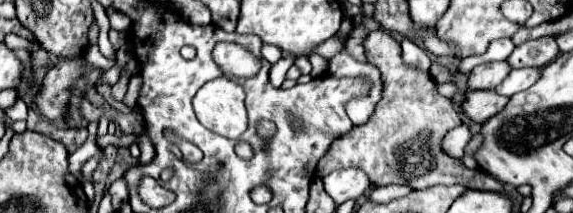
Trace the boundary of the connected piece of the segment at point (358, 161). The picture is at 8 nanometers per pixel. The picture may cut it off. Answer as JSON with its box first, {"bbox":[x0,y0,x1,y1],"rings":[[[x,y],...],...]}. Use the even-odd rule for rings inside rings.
{"bbox":[317,30,503,192],"rings":[[[377,30],[377,32],[367,34],[363,46],[365,46],[367,62],[377,66],[379,72],[381,72],[381,82],[383,82],[381,100],[375,104],[375,112],[371,114],[369,122],[365,122],[363,126],[353,126],[347,134],[339,136],[331,144],[327,154],[317,164],[317,176],[323,178],[331,170],[339,170],[339,168],[361,168],[363,172],[367,172],[373,186],[405,184],[405,186],[411,186],[415,190],[423,190],[423,188],[429,188],[429,186],[435,186],[435,184],[463,184],[465,188],[471,188],[471,190],[503,192],[503,184],[499,180],[491,178],[487,172],[467,170],[465,166],[459,164],[459,160],[455,160],[455,158],[441,152],[443,136],[447,134],[447,130],[461,124],[461,116],[457,112],[457,106],[449,98],[439,96],[435,92],[435,80],[429,74],[423,74],[419,70],[411,70],[409,66],[403,66],[399,40],[395,40],[387,32]]]}

